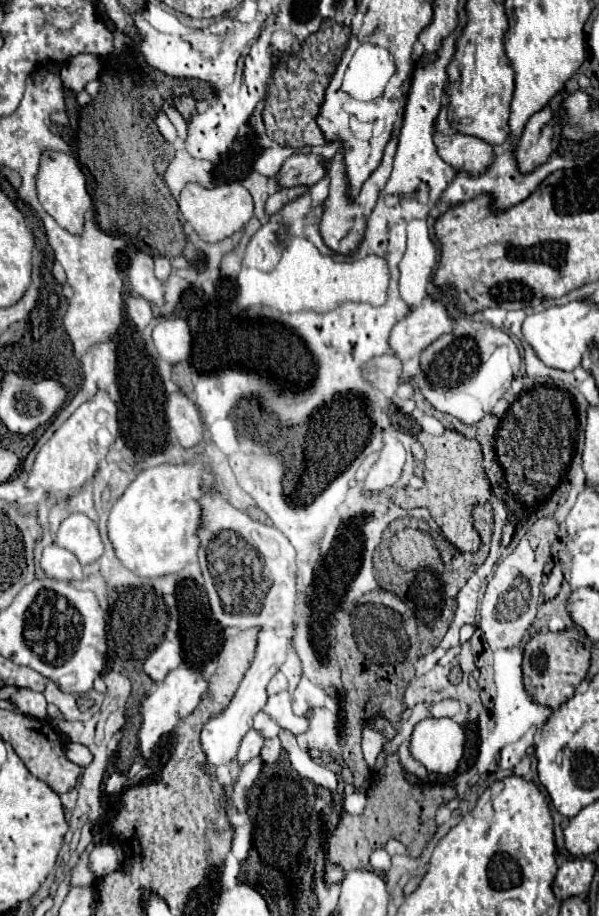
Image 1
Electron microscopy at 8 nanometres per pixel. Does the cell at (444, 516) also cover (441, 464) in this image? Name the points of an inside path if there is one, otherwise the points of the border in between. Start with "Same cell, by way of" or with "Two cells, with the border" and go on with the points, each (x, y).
Same cell, by way of (447, 491)

